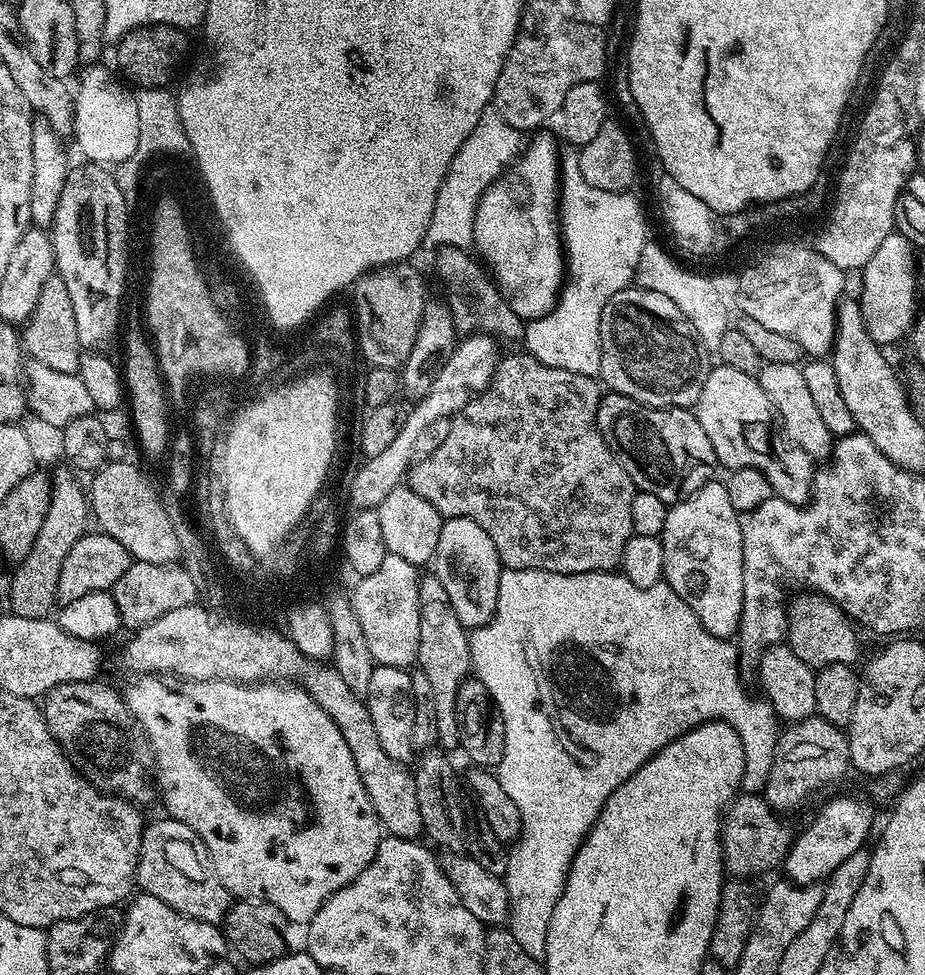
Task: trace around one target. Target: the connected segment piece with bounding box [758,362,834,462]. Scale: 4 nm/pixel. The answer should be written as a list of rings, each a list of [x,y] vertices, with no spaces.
[[[786,362],[765,363],[763,367],[759,369],[758,379],[762,390],[766,390],[766,398],[770,398],[773,408],[776,409],[776,414],[784,435],[787,436],[797,448],[802,449],[806,455],[812,457],[813,461],[827,461],[832,455],[834,437],[830,430],[826,430],[826,421],[820,417],[818,409],[814,407],[810,389],[806,386],[803,367],[801,367],[800,364],[787,364]]]

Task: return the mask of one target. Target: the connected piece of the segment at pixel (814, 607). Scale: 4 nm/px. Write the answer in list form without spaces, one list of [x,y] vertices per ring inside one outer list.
[[[819,594],[807,595],[787,601],[788,648],[794,650],[794,654],[798,654],[798,658],[802,658],[802,662],[814,670],[829,667],[832,663],[855,665],[855,660],[860,656],[860,642],[856,638],[857,629],[853,621],[832,600]]]

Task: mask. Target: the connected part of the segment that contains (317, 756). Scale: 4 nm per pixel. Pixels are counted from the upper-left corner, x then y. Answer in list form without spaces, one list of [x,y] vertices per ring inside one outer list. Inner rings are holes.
[[[140,674],[123,693],[128,708],[132,711],[139,731],[145,737],[152,750],[154,761],[154,780],[158,785],[158,796],[168,807],[167,815],[178,822],[186,822],[190,830],[202,838],[208,856],[212,860],[212,871],[226,886],[233,897],[253,902],[267,902],[274,905],[283,914],[289,925],[306,926],[318,914],[318,910],[342,886],[354,882],[376,853],[376,847],[382,839],[380,819],[374,810],[374,802],[370,802],[370,794],[362,786],[358,778],[358,766],[354,766],[354,754],[350,754],[350,746],[346,746],[346,738],[342,738],[342,730],[334,726],[334,718],[310,698],[310,694],[291,682],[237,682],[234,680],[181,680],[165,678],[160,674]]]

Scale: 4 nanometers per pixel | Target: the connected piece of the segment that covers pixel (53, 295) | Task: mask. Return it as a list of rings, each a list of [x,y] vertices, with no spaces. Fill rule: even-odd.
[[[58,274],[46,278],[38,304],[30,318],[22,325],[22,348],[31,359],[50,366],[50,370],[62,370],[62,374],[77,375],[80,371],[82,349],[78,338],[78,322],[74,322],[74,305],[66,291],[66,282]]]

